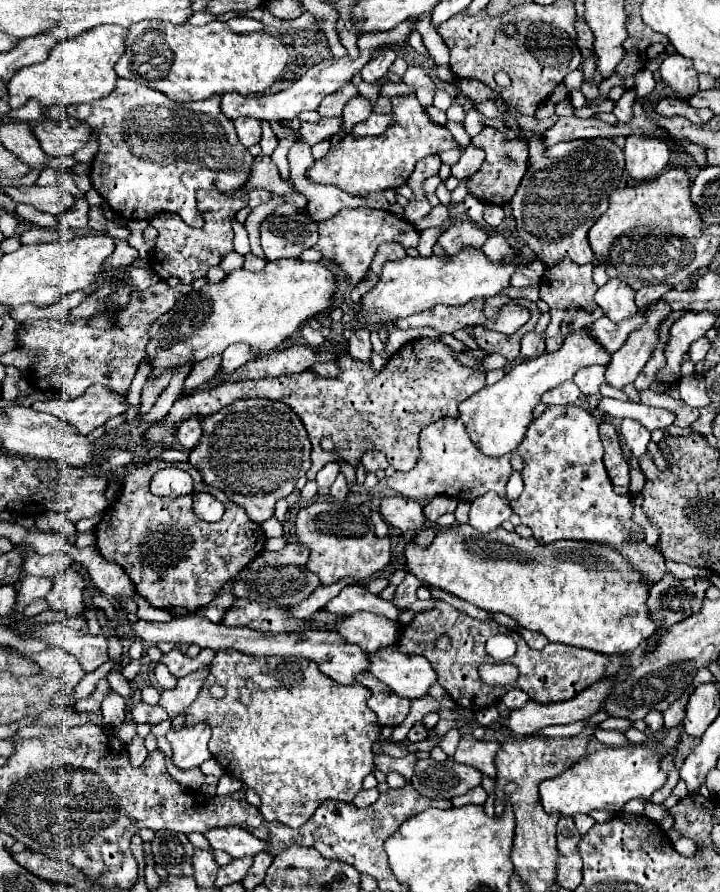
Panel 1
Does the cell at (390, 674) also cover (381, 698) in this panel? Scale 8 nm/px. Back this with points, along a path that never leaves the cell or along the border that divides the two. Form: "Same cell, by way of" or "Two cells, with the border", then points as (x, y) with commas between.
Two cells, with the border (368, 671), (390, 687), (392, 691), (395, 691), (396, 695), (411, 700)

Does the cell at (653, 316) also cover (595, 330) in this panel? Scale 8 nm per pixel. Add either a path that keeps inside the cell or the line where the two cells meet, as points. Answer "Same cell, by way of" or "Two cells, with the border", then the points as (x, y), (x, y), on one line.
Two cells, with the border (611, 354), (619, 351), (632, 334), (632, 331), (635, 331), (644, 324), (644, 314), (642, 311)

